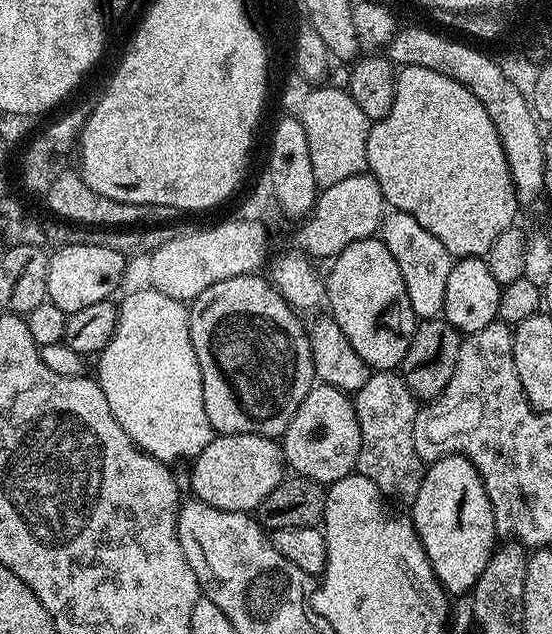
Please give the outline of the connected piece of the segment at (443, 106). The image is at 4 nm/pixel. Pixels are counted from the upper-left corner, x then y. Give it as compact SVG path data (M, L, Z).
M409 66L398 69L395 77L393 106L389 110L389 114L385 114L385 118L374 121L371 129L367 132L366 171L377 182L377 186L381 186L381 194L386 203L394 211L413 214L413 218L417 218L417 222L421 222L421 226L425 226L425 230L429 230L429 234L433 234L433 238L437 238L437 242L441 242L441 246L445 246L445 250L449 250L449 254L453 258L486 257L489 246L493 246L493 242L500 236L501 230L512 227L516 223L515 187L505 162L505 152L501 146L501 138L497 134L497 126L493 126L493 118L489 118L489 114L485 114L485 106L481 106L481 102L477 102L475 95L461 82L457 82L445 74L437 74L437 70L425 70L425 66Z

